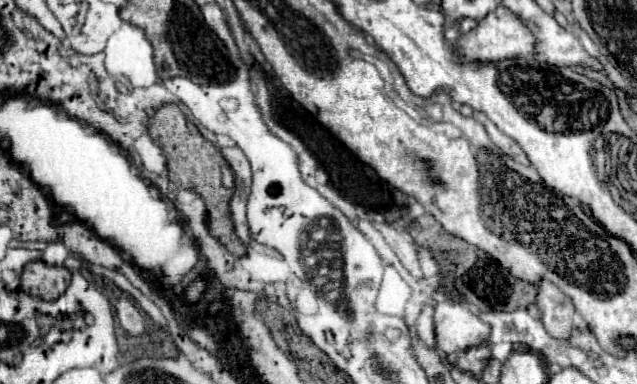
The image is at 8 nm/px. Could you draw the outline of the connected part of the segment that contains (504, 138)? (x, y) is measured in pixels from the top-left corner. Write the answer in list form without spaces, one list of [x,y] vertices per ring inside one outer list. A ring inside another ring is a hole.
[[[476,111],[474,115],[472,115],[474,119],[478,119],[484,127],[486,127],[486,131],[488,131],[488,135],[490,135],[490,139],[494,141],[494,145],[498,145],[506,155],[510,155],[514,161],[518,161],[518,163],[524,163],[524,165],[528,165],[528,157],[524,155],[524,151],[520,149],[520,145],[514,141],[514,139],[510,139],[508,135],[504,135],[502,131],[498,131],[496,129],[496,125],[484,115],[484,113],[480,113],[480,111]]]

